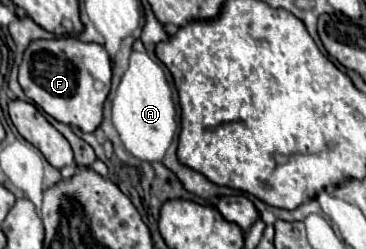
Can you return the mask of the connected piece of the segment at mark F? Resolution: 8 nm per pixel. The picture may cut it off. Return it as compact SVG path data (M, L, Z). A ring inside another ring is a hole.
M73 36L51 38L51 40L33 40L19 66L19 84L29 100L33 100L39 108L43 108L55 120L77 126L83 132L93 132L103 120L103 104L107 100L111 88L111 58L101 44L95 42L81 42Z

